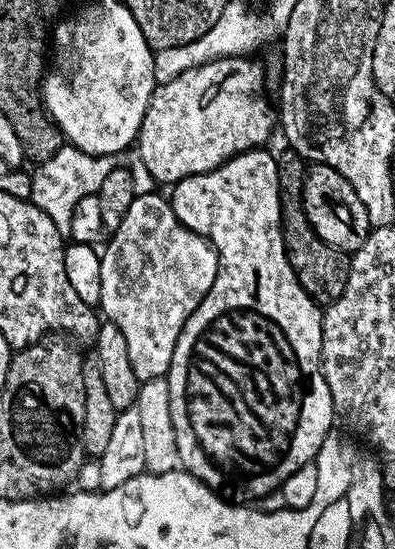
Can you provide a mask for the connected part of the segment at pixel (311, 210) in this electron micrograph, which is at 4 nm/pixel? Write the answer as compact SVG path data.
M321 162L311 163L304 171L304 211L316 235L326 244L345 252L362 248L373 229L366 204L362 204L358 192L350 188L350 180L346 180L342 172L334 172L334 168Z

